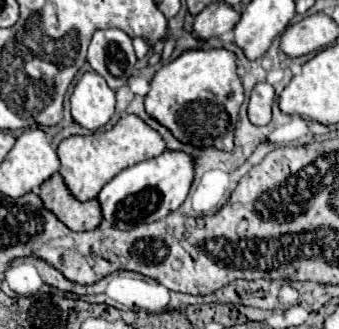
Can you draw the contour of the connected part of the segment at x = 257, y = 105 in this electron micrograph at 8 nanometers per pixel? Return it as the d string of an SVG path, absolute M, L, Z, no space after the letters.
M259 82L249 98L249 120L257 126L265 126L271 122L271 108L275 100L275 90L267 82Z

